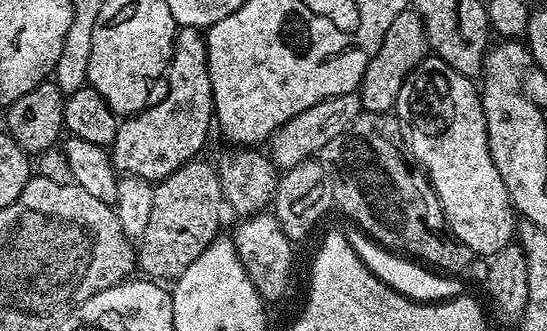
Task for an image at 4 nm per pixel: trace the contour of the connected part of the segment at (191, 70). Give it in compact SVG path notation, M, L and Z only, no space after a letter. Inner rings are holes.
M182 26L176 31L176 44L172 47L172 61L168 64L166 79L168 91L164 98L151 103L135 116L128 116L116 127L116 141L111 147L112 164L117 171L128 176L146 178L156 184L161 178L168 178L185 162L193 161L208 138L208 129L214 126L214 107L212 104L211 69L208 64L208 43L205 35L197 27Z

